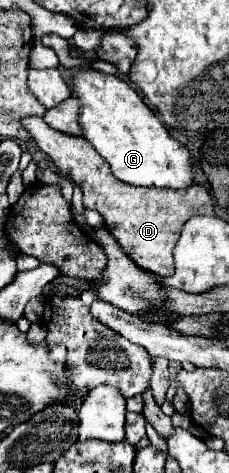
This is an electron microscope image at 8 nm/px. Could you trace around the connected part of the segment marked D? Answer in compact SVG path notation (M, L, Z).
M29 115L21 119L21 125L37 147L51 157L53 165L71 181L79 183L83 189L85 209L95 209L105 219L105 227L115 235L123 251L145 271L151 271L159 277L173 275L173 247L179 239L183 223L191 215L213 215L213 201L207 189L199 183L189 185L187 189L155 189L155 187L135 187L115 179L107 161L83 139L51 129L41 117Z

